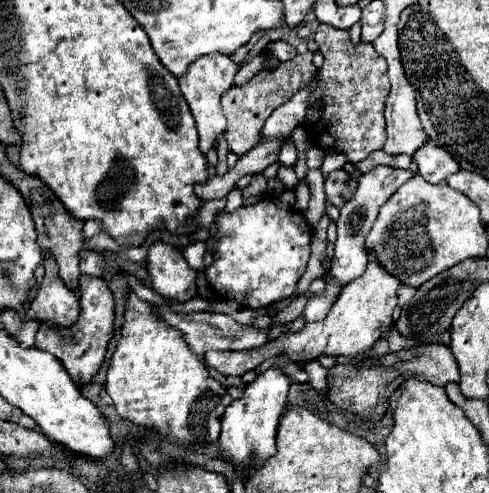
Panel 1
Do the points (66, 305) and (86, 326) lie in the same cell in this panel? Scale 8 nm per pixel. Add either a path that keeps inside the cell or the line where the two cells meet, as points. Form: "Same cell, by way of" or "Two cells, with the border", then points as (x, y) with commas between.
Two cells, with the border (48, 325), (56, 325), (57, 327), (67, 328), (72, 326), (72, 324), (75, 324), (78, 321), (80, 311), (79, 295)

